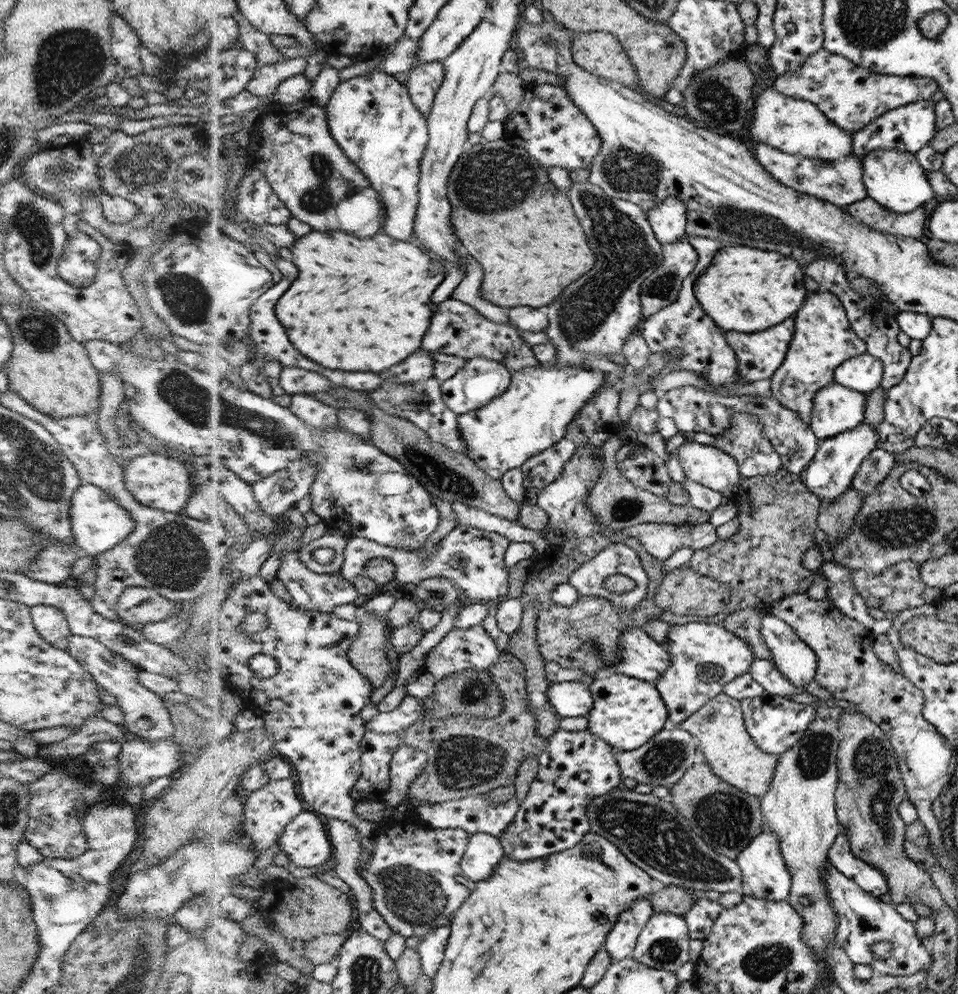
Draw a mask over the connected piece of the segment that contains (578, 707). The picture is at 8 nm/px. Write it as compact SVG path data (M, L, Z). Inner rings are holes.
M564 681L548 686L550 703L562 718L586 716L593 710L593 693L588 684L580 681Z

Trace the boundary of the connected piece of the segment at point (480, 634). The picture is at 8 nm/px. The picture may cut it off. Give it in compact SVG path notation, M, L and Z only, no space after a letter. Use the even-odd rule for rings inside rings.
M482 625L456 630L446 636L426 658L425 668L442 680L466 669L488 670L500 656L498 646Z

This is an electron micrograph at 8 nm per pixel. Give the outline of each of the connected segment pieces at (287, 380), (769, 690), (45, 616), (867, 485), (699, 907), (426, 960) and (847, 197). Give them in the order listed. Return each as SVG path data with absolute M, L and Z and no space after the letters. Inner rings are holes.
M298 366L284 368L280 384L292 396L304 393L314 394L315 392L334 389L334 383L327 377Z
M756 658L749 673L762 685L765 694L790 696L802 691L800 687L792 685L770 660Z
M38 604L30 607L34 628L38 634L52 646L60 650L68 650L68 638L71 636L71 627L65 614L54 606Z
M877 448L857 470L852 486L854 489L862 491L864 496L870 495L878 487L878 483L884 481L889 469L896 465L898 465L898 462L896 462L894 453Z
M704 897L695 901L690 910L683 916L694 940L703 941L708 936L722 910L723 907L717 900Z
M451 926L432 929L432 933L426 934L417 941L416 948L422 954L423 968L426 975L436 978L440 967L446 958L447 948L452 936Z
M758 143L756 154L762 167L766 167L766 170L774 175L774 178L784 183L787 187L792 187L794 190L826 199L826 201L836 203L836 205L843 208L862 200L865 195L862 180L862 157L860 156L848 154L842 160L824 162L824 160L810 160L810 158L791 155L766 143Z

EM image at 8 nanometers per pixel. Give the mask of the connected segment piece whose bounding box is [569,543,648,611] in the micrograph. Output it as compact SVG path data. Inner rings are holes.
M610 543L608 547L604 547L602 552L596 554L590 561L586 561L580 567L574 569L574 572L570 576L569 584L576 587L576 591L580 593L580 596L594 595L600 598L606 598L612 605L620 607L620 611L626 611L626 609L630 609L634 605L638 606L638 603L644 599L644 595L646 595L646 590L648 589L648 578L647 573L642 567L642 563L640 563L640 557L638 557L634 549L626 546L624 543ZM616 574L622 574L632 578L635 581L636 587L623 593L608 591L604 587L604 582L608 576Z

